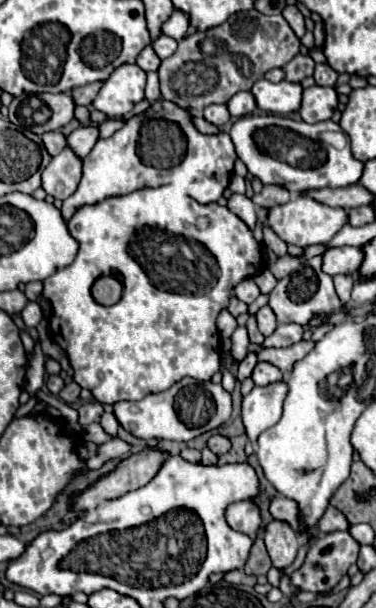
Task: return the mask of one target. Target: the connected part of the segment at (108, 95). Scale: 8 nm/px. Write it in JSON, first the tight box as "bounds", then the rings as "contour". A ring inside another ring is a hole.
{"bounds":[93,65,145,119],"contour":[[[121,65],[99,89],[93,107],[109,119],[125,117],[145,95],[145,71],[137,65]]]}

